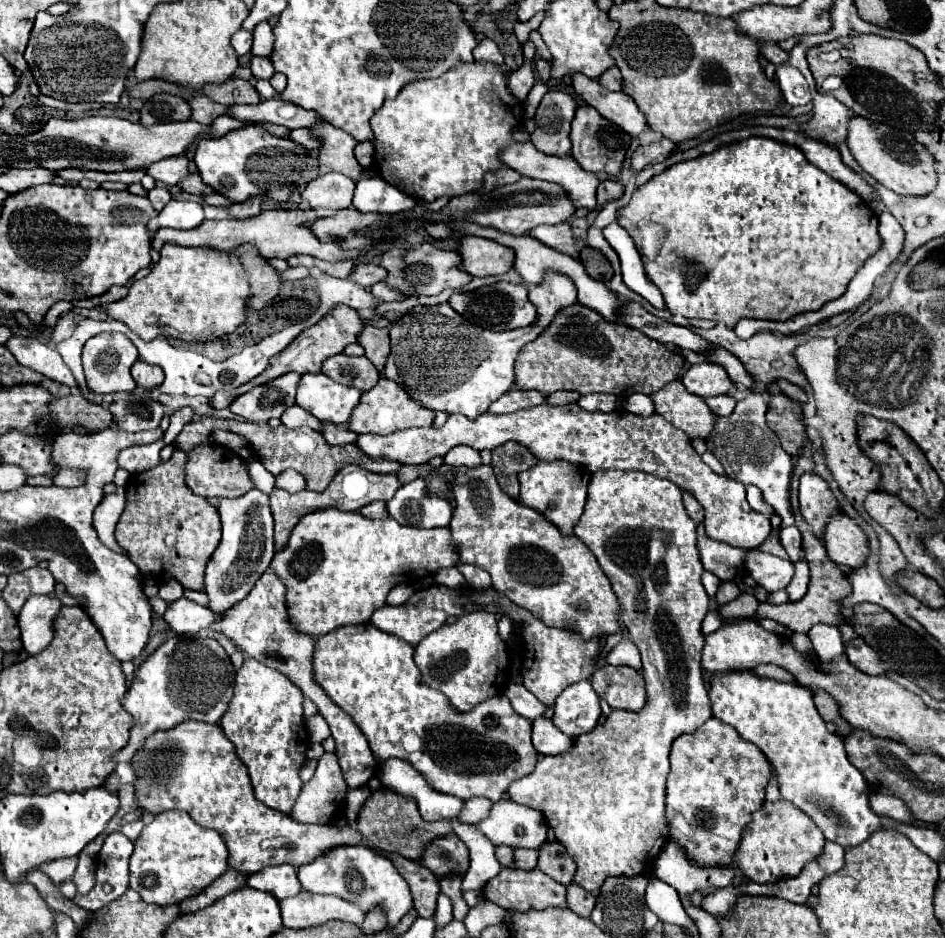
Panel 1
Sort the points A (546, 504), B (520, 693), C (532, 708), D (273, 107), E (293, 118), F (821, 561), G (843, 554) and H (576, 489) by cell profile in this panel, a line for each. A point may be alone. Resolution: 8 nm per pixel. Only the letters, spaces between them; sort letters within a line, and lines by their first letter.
A H
B C
D E
F
G

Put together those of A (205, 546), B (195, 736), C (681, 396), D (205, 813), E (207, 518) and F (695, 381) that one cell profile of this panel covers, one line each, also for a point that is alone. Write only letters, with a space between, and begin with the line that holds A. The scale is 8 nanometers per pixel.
A E
B D
C
F

